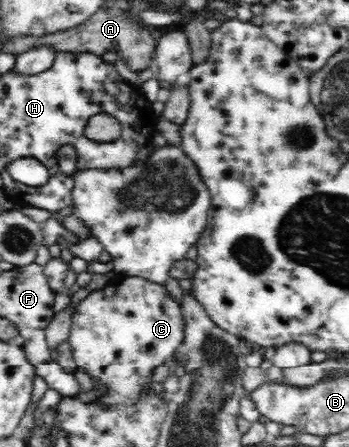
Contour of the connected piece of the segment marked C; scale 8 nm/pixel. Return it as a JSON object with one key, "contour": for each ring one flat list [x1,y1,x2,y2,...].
{"contour":[[114,275,106,286,90,292,74,305,68,342,77,367,92,376,100,396,94,404,100,407,129,408,138,405,143,397,152,394,152,374,158,366,172,360,185,340,185,321,181,304,168,292,164,283,136,275]]}

